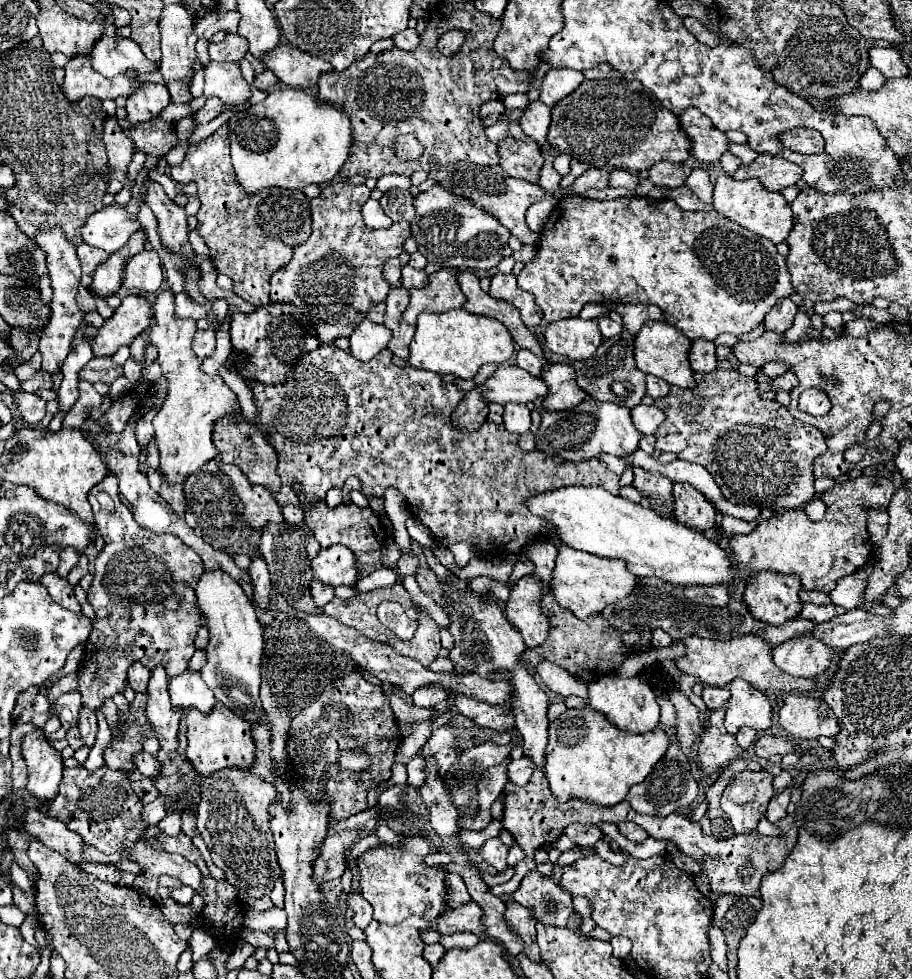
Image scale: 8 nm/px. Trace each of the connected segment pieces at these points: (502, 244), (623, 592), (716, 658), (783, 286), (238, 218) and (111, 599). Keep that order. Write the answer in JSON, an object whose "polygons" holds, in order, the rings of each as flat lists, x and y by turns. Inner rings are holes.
{"polygons":[[[432,186,428,192,422,192,414,198,416,220,412,220,412,236,418,244,420,254,426,256,428,262,446,266,446,268,494,268,502,258,512,256,508,246,510,234,498,218,488,214,484,208,478,208,470,198,456,196,440,186]],[[562,546,558,550,556,568,552,572,552,592,556,600,574,612,580,620,586,620,588,616,600,614,608,604,614,604,618,600,624,600,630,592,634,592,638,584,638,576,634,576,624,560,616,558,600,558,592,556,590,552,582,552,570,546]],[[746,634,746,636,726,640,726,642,708,640,708,638,700,638,700,636,688,636,688,638,684,638,684,644,686,644,686,654,676,660,676,666,680,672,692,674,702,684,706,682,710,686,726,686,734,678,744,678,754,688,768,692,768,678,776,680,776,676,780,676,780,680,782,680,782,670,772,662,774,646,768,644,758,634]],[[628,196,616,200,564,198,540,232,540,248,532,262,518,274,518,288,536,296,536,304,544,312,546,322,558,322,578,316,586,302,608,304,656,304,662,308,668,324,680,328,686,338,714,340,722,332,746,334,756,328,766,312,794,290,786,270,786,258,776,252,776,246,732,220,712,212,684,212,670,198,650,200,648,196]],[[220,126,214,134,208,138,194,142,186,150,186,158,182,164,174,166,170,176,178,184,194,182,198,186,198,198,200,198,200,210,196,214,198,218,198,230,202,238,206,240,210,248,210,260,214,262,216,270,230,276,234,280,234,292,250,302,254,308,270,304,270,278,276,270,280,270,284,264,290,262,292,252,298,244,306,242,312,228,310,228,310,204,302,190,288,190,288,188,266,188,256,194,244,192,240,182,236,180,236,172,230,162,230,140,228,140,228,126]],[[108,472,106,478,90,490,88,500,94,510,96,530,106,544,94,562,94,582,86,592,88,600,94,606,96,620,94,630,86,642,84,660,80,662,78,690,82,694,82,704,92,710,98,710,106,698,112,698,116,692,124,690,126,670,136,660,140,660,148,670,156,668,156,664,164,664,168,678,188,668,188,662,196,650,194,636,198,628,206,622,196,602,196,582,206,570,200,556,192,552,192,548,182,544,182,540,176,540,176,536,148,532,146,528,140,528,136,524,132,512,120,500,118,480,114,472]]]}

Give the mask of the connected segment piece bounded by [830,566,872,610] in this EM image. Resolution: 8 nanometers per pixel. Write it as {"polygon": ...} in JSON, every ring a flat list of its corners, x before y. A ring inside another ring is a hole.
{"polygon":[[866,566,866,568,860,568,860,572,854,572,852,576,838,580,838,586,830,592,832,604,842,606,846,610,860,606,860,600,864,596,866,586,868,586,870,574,872,574,872,566]]}

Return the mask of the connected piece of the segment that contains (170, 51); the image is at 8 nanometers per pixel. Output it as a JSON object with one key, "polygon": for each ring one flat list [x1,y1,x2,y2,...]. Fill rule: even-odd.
{"polygon":[[168,4,162,10,160,16,160,34,162,34,162,62,160,62,160,74,166,78,168,92,172,96,172,102,190,102,190,68,196,60,196,42,198,36,194,32,194,16,188,12,184,4]]}

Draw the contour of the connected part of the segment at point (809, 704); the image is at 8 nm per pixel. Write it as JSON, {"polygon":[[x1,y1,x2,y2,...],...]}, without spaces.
{"polygon":[[790,694,780,708,780,724,794,738,814,740,820,736,836,736,840,724,832,708,812,696]]}

